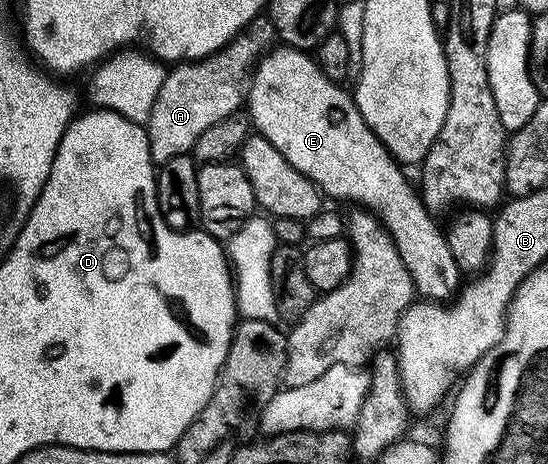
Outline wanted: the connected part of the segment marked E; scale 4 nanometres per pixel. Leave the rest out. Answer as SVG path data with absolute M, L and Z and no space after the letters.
M280 45L257 63L246 96L246 112L259 135L266 137L266 141L270 141L270 145L274 145L274 149L278 149L278 153L282 153L282 157L286 157L286 161L290 161L290 165L294 165L294 169L305 175L327 198L329 195L332 199L349 199L356 203L352 205L371 211L384 224L402 257L402 265L406 265L410 273L417 296L428 301L451 300L462 286L462 272L454 261L454 253L450 253L447 234L432 220L435 219L433 212L424 206L417 188L408 184L405 168L363 120L353 96L340 87L343 86L337 80L322 73L309 52Z

